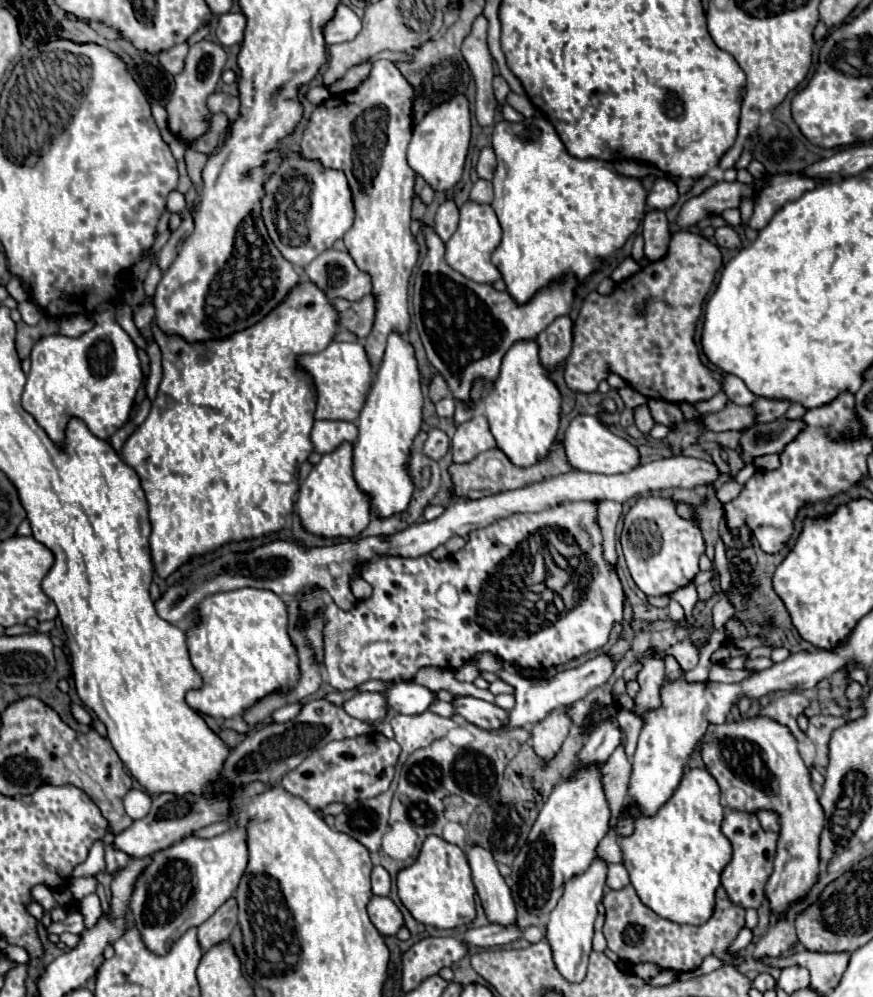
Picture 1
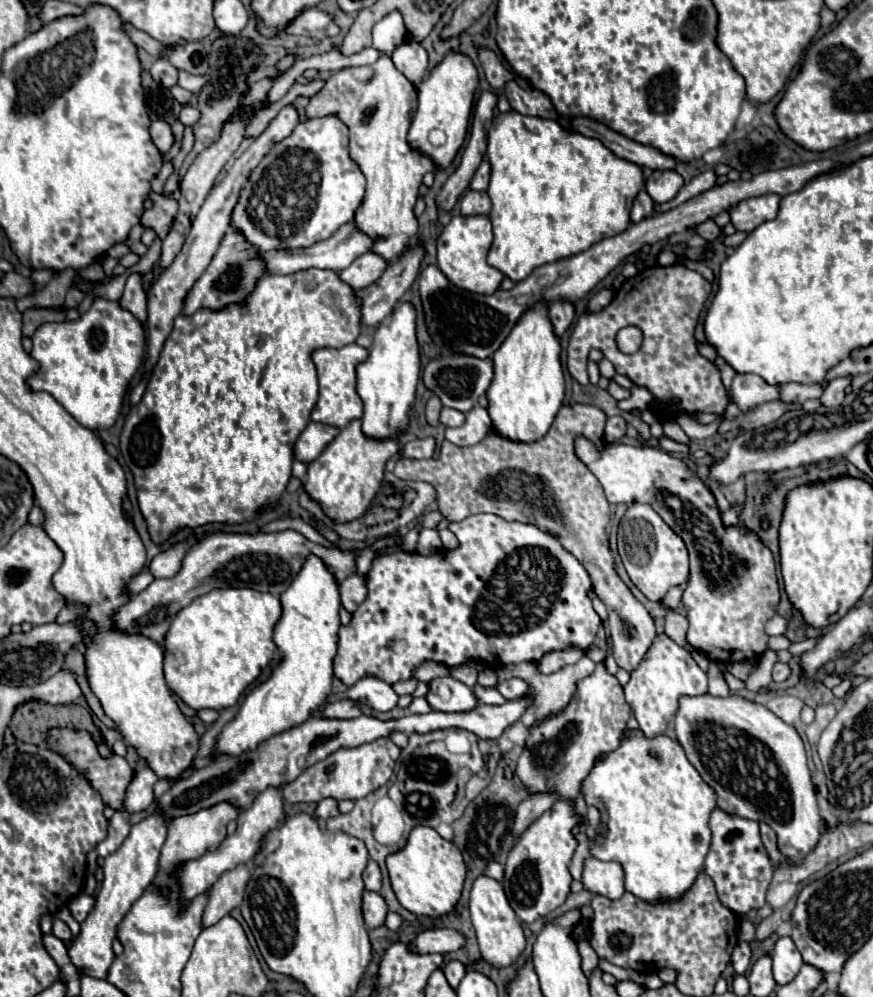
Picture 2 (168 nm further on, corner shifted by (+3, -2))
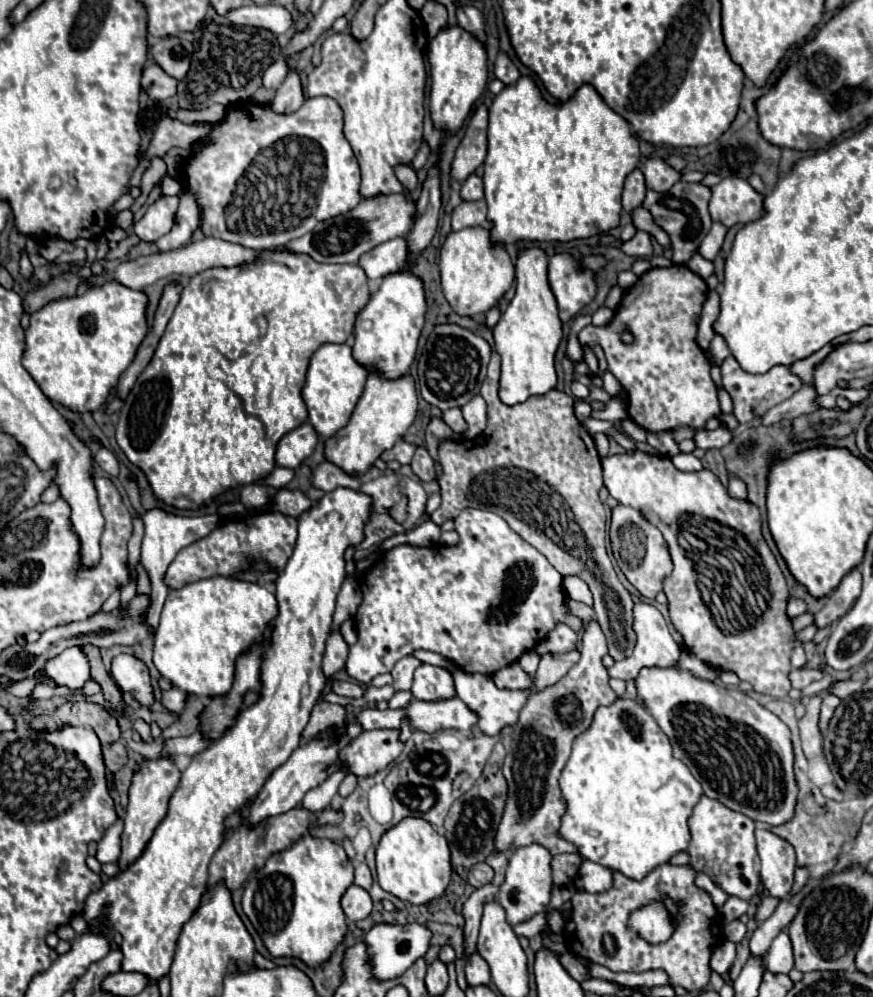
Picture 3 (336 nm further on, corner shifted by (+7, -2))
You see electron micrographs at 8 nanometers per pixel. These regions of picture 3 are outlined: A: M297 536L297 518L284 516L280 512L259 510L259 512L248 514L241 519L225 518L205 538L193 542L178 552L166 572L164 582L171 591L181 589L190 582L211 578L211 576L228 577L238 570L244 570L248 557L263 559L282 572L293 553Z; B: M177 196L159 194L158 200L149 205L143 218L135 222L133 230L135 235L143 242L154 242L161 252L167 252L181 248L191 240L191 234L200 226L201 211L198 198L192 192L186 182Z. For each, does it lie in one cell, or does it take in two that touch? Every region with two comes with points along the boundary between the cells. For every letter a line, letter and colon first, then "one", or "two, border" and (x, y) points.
A: one
B: two, border (178, 195), (177, 209), (170, 230), (154, 242)

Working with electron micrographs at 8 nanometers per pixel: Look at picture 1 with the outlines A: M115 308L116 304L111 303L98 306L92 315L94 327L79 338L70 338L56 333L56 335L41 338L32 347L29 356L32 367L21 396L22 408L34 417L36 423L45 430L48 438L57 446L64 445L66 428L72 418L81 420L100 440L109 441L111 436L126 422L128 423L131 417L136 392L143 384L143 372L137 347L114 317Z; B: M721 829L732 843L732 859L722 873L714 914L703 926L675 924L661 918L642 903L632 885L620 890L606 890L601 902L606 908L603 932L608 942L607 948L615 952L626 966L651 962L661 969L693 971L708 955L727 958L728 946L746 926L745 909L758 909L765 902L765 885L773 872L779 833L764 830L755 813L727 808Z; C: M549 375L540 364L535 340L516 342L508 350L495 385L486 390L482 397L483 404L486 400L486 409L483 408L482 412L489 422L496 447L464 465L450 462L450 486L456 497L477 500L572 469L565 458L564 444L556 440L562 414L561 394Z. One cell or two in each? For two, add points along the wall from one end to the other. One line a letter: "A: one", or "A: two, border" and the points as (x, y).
A: one
B: two, border (721, 887), (733, 901), (744, 909)
C: two, border (557, 442), (537, 464), (525, 468), (519, 468), (512, 464), (497, 446)

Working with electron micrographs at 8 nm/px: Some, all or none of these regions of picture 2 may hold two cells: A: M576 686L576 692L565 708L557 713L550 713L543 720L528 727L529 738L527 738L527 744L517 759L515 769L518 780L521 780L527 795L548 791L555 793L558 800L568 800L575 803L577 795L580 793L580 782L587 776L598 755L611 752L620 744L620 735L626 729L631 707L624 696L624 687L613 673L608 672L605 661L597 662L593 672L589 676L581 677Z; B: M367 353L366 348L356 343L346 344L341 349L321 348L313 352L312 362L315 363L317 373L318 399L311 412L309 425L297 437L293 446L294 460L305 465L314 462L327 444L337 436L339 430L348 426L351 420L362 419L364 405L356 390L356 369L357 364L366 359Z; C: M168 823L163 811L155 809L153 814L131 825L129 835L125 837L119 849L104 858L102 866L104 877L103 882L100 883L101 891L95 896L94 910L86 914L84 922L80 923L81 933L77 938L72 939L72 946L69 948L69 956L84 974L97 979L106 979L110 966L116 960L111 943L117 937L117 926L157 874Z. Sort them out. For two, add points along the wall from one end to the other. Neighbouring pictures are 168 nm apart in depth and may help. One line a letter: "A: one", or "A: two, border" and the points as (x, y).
A: one
B: two, border (310, 421), (321, 421), (339, 429)
C: one

